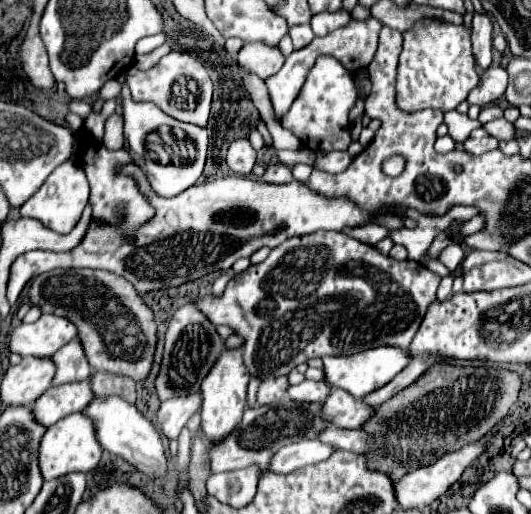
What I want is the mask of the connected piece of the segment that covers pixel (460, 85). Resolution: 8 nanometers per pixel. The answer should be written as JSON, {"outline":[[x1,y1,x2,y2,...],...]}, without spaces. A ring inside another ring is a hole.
{"outline":[[423,22,415,26,411,34,403,34,403,52,399,58,399,78,397,78,397,98,403,110,407,112,417,112,425,108,435,108,441,112,455,110,477,86,477,82,479,74,471,52,471,34,463,26,445,26,445,22]]}

